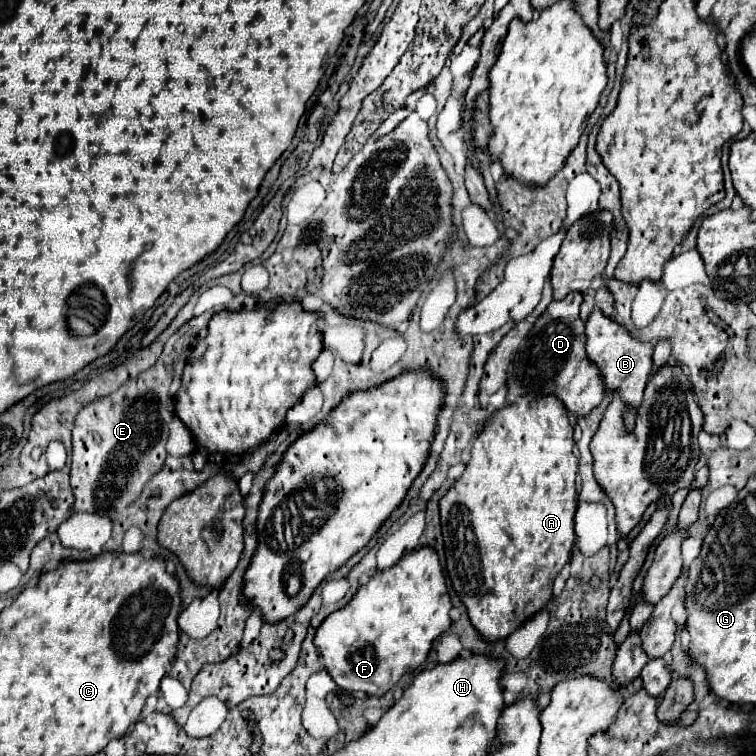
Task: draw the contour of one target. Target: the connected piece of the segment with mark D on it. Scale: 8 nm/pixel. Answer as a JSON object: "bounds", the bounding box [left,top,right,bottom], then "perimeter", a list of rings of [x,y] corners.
{"bounds":[506,293,606,415],"perimeter":[[[570,293],[562,301],[552,301],[530,331],[526,345],[514,361],[508,377],[506,403],[514,403],[522,395],[556,395],[574,415],[588,415],[604,397],[606,387],[600,371],[588,363],[584,355],[584,321],[580,319],[580,305],[584,295]]]}

